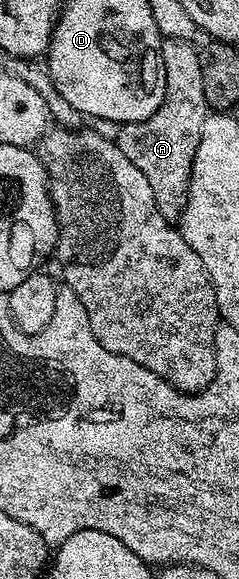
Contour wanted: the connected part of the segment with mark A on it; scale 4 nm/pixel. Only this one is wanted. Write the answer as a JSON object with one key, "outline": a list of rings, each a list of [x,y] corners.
{"outline":[[[168,38],[163,41],[162,67],[166,81],[164,100],[160,108],[152,112],[152,116],[139,122],[125,123],[117,139],[120,152],[124,152],[124,156],[128,156],[128,160],[132,160],[132,164],[136,164],[140,172],[144,172],[144,177],[152,187],[152,196],[156,196],[156,208],[160,208],[160,212],[172,224],[181,219],[182,209],[186,206],[186,197],[190,195],[190,173],[196,156],[196,148],[200,144],[200,128],[204,128],[204,120],[208,113],[206,105],[208,88],[204,84],[204,76],[200,76],[199,47],[193,46],[194,44],[193,41],[184,38]]]}

